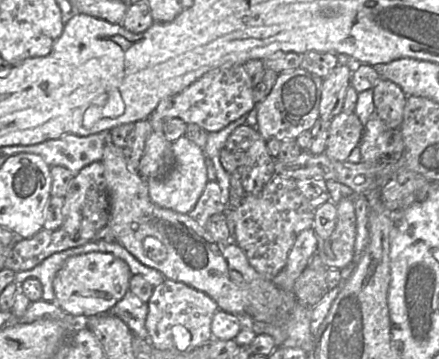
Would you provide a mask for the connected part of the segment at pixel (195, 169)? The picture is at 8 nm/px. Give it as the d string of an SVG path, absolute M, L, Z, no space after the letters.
M186 135L171 143L173 154L172 169L161 178L146 180L151 201L157 206L181 214L188 214L196 205L207 182L207 166L204 148L190 141Z

